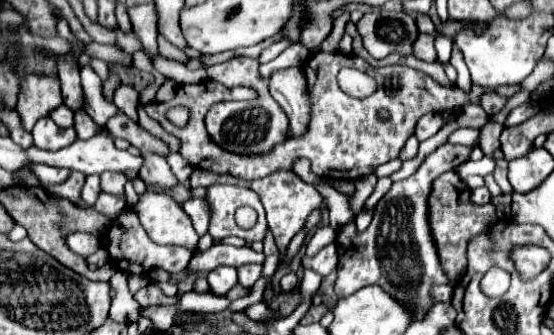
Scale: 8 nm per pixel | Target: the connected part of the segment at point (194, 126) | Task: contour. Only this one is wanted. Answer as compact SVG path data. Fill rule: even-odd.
M312 53L306 63L302 65L306 79L308 79L308 101L310 101L310 123L306 129L306 135L302 139L284 139L282 143L274 145L266 155L236 155L230 151L224 151L218 147L206 127L204 127L204 115L206 109L210 109L218 101L228 101L228 99L256 99L254 87L234 87L228 89L218 81L206 79L196 85L182 85L176 93L176 99L168 103L146 103L144 111L156 119L168 133L176 135L180 139L181 147L179 153L190 165L208 169L214 173L230 173L240 179L260 179L266 177L278 169L292 171L292 165L296 159L308 159L310 169L314 175L324 177L324 179L358 179L364 175L374 173L374 169L390 159L396 159L400 149L404 147L406 139L414 133L414 127L422 115L428 111L462 111L466 105L476 103L480 105L480 97L484 93L498 93L500 97L512 97L520 91L518 87L496 87L494 91L486 91L486 87L478 87L472 83L470 91L462 91L458 85L442 85L430 77L430 89L428 89L428 79L426 73L410 69L406 65L392 65L392 67L380 67L374 69L368 61L356 57L356 55L342 55L342 53ZM342 67L356 67L358 71L364 71L368 75L374 75L378 89L368 97L368 99L352 99L348 97L336 83L336 75ZM174 105L188 105L192 107L192 121L186 129L174 127L166 117L166 109ZM378 109L388 109L390 119L380 121L378 119ZM348 171L348 173L342 173Z

